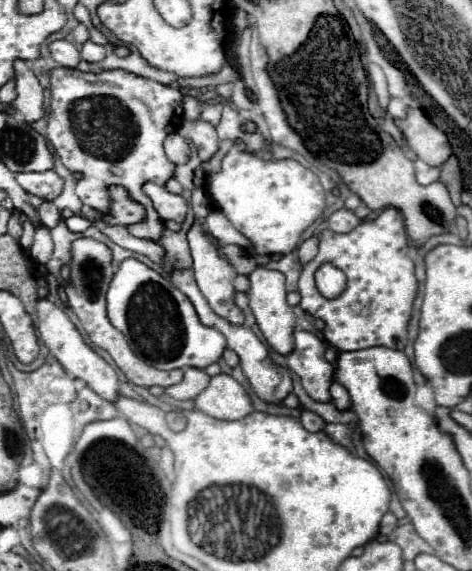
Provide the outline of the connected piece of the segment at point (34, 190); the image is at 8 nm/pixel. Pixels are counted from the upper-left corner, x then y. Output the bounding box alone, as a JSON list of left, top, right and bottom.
[17,170,63,200]

